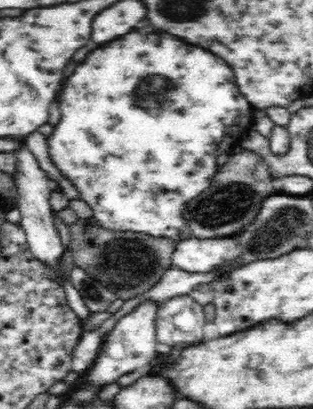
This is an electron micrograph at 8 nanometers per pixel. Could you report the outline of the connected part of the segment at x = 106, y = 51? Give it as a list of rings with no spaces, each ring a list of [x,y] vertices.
[[[148,26],[148,28],[142,28],[140,32],[130,32],[114,42],[108,42],[102,48],[92,50],[82,60],[82,64],[78,64],[74,74],[70,78],[65,78],[64,88],[61,88],[58,94],[61,109],[59,122],[54,124],[51,134],[46,138],[48,152],[52,164],[78,190],[79,199],[90,206],[91,220],[94,220],[96,225],[112,233],[140,233],[152,238],[168,238],[174,242],[181,240],[182,234],[189,230],[185,210],[196,198],[203,196],[206,190],[215,185],[214,181],[222,172],[222,167],[218,164],[218,156],[226,153],[230,147],[240,146],[241,141],[247,138],[253,126],[253,114],[256,109],[241,93],[234,76],[230,66],[226,66],[226,62],[220,60],[218,56],[202,48],[184,44],[170,34],[162,34],[162,30],[156,30],[154,34],[154,30]]]

